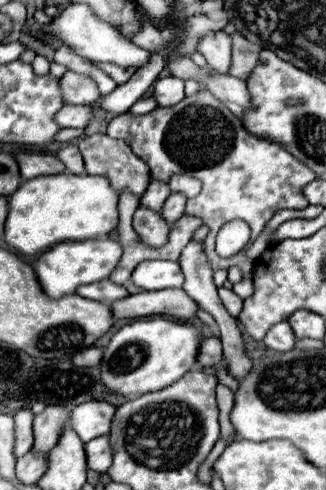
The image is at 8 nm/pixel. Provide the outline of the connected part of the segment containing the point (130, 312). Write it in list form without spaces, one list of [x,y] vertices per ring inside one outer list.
[[[166,288],[154,292],[140,292],[116,300],[112,306],[114,318],[144,318],[144,316],[170,316],[188,322],[196,318],[198,304],[182,288]]]

